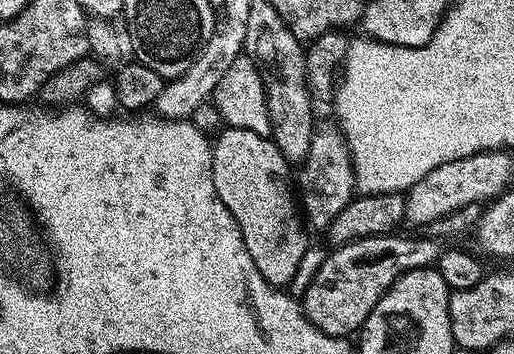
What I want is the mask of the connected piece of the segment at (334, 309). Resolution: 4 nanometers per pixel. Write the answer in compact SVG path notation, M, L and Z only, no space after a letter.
M397 236L360 237L357 241L336 246L328 254L303 296L304 315L316 329L332 337L348 338L356 334L381 297L396 283L397 277L436 262L439 248L434 238Z

